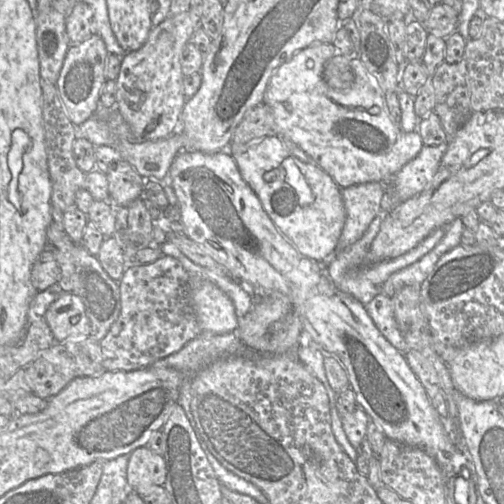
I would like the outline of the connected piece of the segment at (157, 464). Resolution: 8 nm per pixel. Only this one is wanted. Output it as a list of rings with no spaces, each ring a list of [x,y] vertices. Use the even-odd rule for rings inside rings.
[[[147,446],[136,448],[129,454],[127,483],[130,492],[143,497],[151,492],[152,487],[162,486],[166,475],[163,455],[153,452]]]

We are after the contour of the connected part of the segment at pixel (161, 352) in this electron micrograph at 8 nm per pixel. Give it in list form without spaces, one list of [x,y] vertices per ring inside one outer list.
[[[162,255],[148,264],[128,264],[119,280],[120,314],[106,336],[99,341],[105,371],[133,371],[149,367],[200,335],[201,328],[192,305],[196,282],[200,281],[203,280],[192,278],[181,262],[172,256]]]

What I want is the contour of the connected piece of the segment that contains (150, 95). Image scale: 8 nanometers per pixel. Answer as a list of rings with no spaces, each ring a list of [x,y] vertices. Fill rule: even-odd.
[[[198,4],[195,7],[190,7],[190,10],[188,10],[187,12],[181,13],[174,17],[167,17],[158,26],[151,28],[151,31],[149,33],[146,43],[140,49],[138,49],[136,51],[128,52],[122,58],[120,72],[119,72],[117,79],[115,80],[116,81],[116,105],[115,105],[115,107],[116,107],[117,111],[119,112],[119,114],[121,115],[121,117],[123,118],[123,120],[127,123],[133,140],[135,140],[135,141],[157,141],[157,140],[167,138],[167,137],[169,137],[169,135],[171,135],[173,133],[173,129],[174,129],[178,119],[180,118],[180,115],[183,110],[183,106],[187,100],[183,93],[184,75],[183,75],[182,69],[181,69],[180,58],[181,58],[181,54],[182,54],[185,44],[188,41],[190,41],[190,38],[193,35],[195,29],[198,26],[200,26],[200,16],[201,16],[201,5]]]

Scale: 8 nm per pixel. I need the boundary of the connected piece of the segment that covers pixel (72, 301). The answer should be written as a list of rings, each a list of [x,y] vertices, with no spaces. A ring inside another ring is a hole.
[[[63,292],[50,305],[44,318],[56,342],[67,341],[71,338],[86,338],[91,331],[84,304],[72,293]]]

